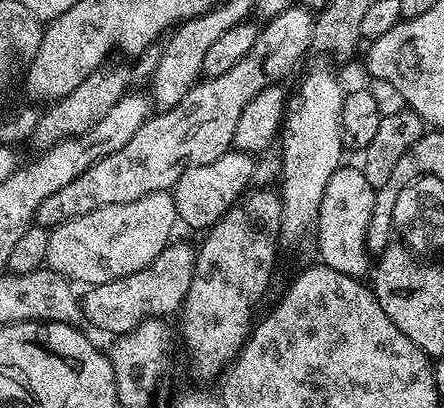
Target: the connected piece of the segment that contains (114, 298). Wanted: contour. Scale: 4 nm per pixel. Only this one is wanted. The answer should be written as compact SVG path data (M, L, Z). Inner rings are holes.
M173 240L159 254L150 266L130 276L110 280L106 284L87 287L82 294L82 309L87 325L101 326L111 336L129 334L148 318L167 319L183 307L192 280L192 270L196 267L194 246L188 242Z

